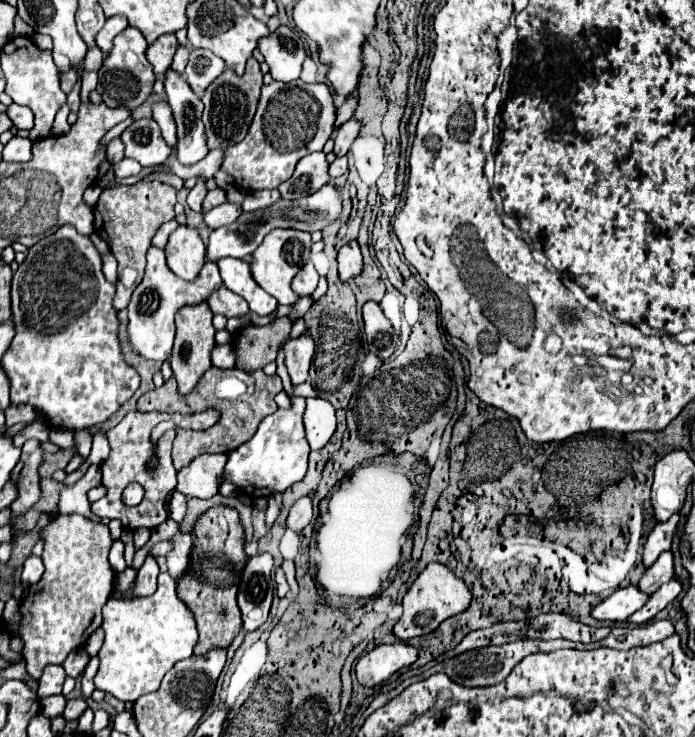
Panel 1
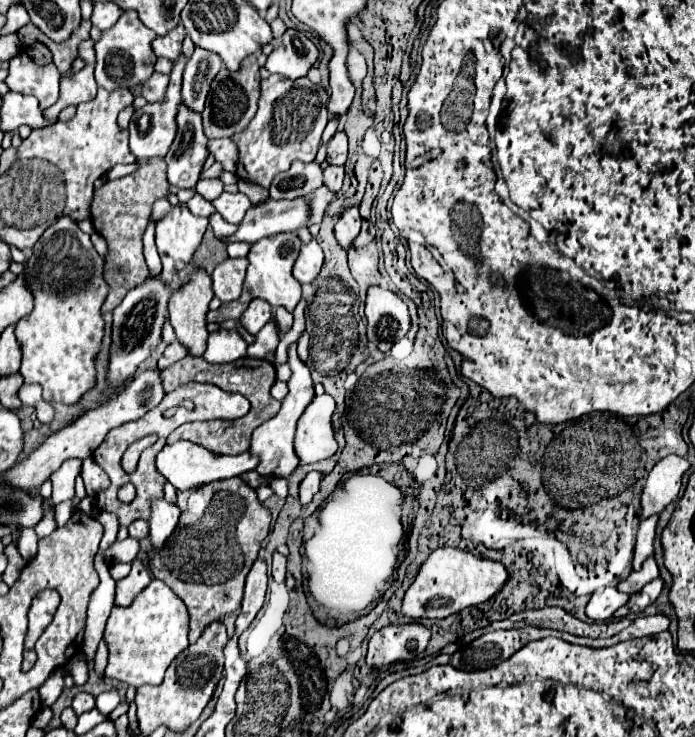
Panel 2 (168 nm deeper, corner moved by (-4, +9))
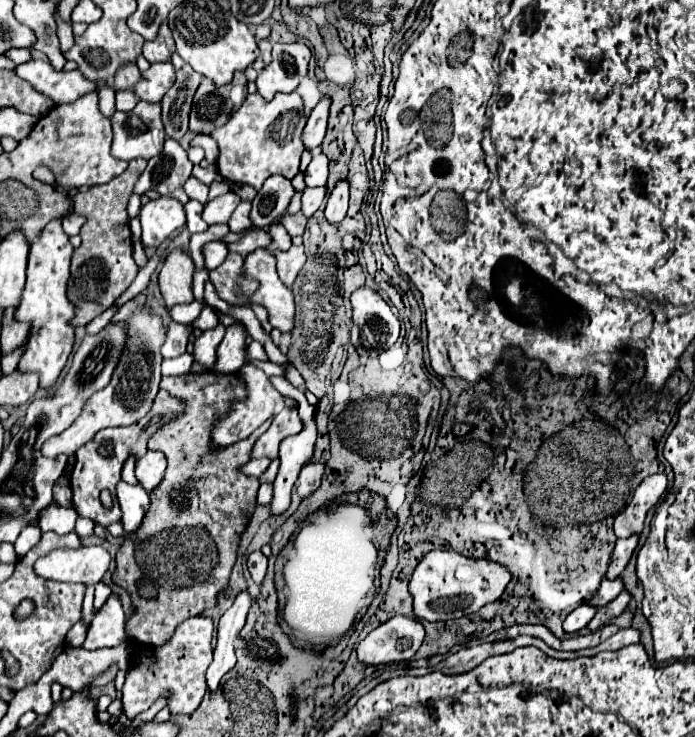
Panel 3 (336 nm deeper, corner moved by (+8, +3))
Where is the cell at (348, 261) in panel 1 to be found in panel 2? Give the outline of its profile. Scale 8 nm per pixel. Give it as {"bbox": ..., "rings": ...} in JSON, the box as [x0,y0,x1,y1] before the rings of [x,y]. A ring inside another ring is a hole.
{"bbox":[334,207,360,251],"rings":[[[358,207],[346,209],[342,213],[342,217],[338,219],[334,231],[336,231],[336,239],[338,239],[340,247],[348,251],[354,245],[358,233],[360,233],[360,213],[358,213]]]}

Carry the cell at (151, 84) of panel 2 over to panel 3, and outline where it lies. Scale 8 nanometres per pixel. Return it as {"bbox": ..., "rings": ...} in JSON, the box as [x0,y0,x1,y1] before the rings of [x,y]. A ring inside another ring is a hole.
{"bbox":[112,65,140,89],"rings":[[[124,65],[116,71],[116,77],[112,81],[116,89],[132,89],[136,81],[140,81],[140,71],[136,65]]]}

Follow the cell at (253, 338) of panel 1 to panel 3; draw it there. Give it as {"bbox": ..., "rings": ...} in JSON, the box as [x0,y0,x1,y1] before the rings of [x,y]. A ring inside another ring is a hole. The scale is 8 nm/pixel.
{"bbox":[112,371,268,647],"rings":[[[212,371],[186,373],[180,377],[162,377],[159,386],[184,403],[184,413],[164,423],[148,439],[148,449],[164,451],[168,465],[164,471],[164,479],[150,493],[152,507],[148,509],[148,515],[144,515],[144,525],[140,525],[140,529],[132,533],[132,537],[126,537],[124,543],[120,545],[116,553],[116,571],[112,575],[112,581],[120,585],[122,589],[126,589],[132,599],[134,613],[128,617],[128,623],[126,623],[128,639],[148,647],[164,645],[184,619],[200,615],[204,609],[214,607],[218,593],[222,593],[228,587],[228,577],[236,561],[238,541],[242,531],[246,529],[244,511],[254,509],[256,491],[260,487],[260,479],[240,473],[240,465],[246,465],[252,459],[252,447],[256,439],[268,429],[268,425],[264,423],[248,439],[238,441],[226,449],[214,449],[212,441],[208,441],[214,419],[220,417],[222,413],[226,415],[234,399],[244,397],[244,385],[236,375],[216,375]],[[174,487],[190,489],[188,507],[172,509],[168,491]]]}

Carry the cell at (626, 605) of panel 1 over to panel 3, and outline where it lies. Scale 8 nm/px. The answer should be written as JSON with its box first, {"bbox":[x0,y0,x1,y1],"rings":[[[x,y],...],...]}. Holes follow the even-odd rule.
{"bbox":[562,605,596,633],"rings":[[[580,605],[580,607],[576,607],[566,619],[564,619],[564,623],[562,623],[562,629],[564,629],[564,633],[578,633],[578,631],[582,631],[588,623],[590,623],[590,619],[594,617],[594,613],[596,613],[596,609],[594,607],[590,607],[590,605]]]}

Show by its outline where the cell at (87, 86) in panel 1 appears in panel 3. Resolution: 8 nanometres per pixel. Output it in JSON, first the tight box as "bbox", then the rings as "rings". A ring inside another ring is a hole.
{"bbox":[56,15,74,51],"rings":[[[56,15],[56,23],[58,23],[56,33],[58,33],[58,39],[60,39],[60,49],[66,51],[66,49],[70,49],[74,45],[74,33],[72,33],[70,25],[60,15]]]}

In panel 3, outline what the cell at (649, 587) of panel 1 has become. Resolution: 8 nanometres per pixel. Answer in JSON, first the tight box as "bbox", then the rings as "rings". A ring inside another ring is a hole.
{"bbox":[588,579,622,607],"rings":[[[602,579],[596,595],[588,601],[588,605],[592,605],[592,607],[602,607],[602,605],[606,605],[608,601],[612,601],[618,593],[622,593],[622,581],[620,581],[620,579],[612,579],[612,581],[610,581],[610,579]]]}

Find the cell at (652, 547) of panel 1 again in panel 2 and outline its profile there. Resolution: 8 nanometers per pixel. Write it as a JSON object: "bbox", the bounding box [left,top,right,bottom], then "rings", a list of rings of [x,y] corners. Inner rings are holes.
{"bbox":[634,515,658,571],"rings":[[[652,515],[648,519],[640,521],[638,527],[638,537],[636,537],[636,547],[634,547],[634,571],[638,571],[650,555],[654,555],[654,539],[656,539],[656,525],[658,525],[658,515]]]}

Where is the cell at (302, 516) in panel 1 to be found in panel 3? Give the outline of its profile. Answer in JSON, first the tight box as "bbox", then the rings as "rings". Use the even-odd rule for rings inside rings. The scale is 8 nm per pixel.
{"bbox":[296,461,324,499],"rings":[[[310,461],[308,465],[304,465],[304,469],[300,471],[298,483],[296,483],[296,491],[302,499],[306,499],[312,491],[316,491],[322,483],[322,475],[324,475],[324,463],[320,461]]]}

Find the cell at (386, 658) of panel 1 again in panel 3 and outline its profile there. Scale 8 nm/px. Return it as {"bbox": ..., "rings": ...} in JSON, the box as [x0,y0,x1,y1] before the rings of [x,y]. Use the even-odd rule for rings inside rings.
{"bbox":[358,617,424,665],"rings":[[[392,617],[376,627],[358,645],[358,661],[364,665],[384,665],[410,659],[422,645],[424,627],[414,617]]]}

